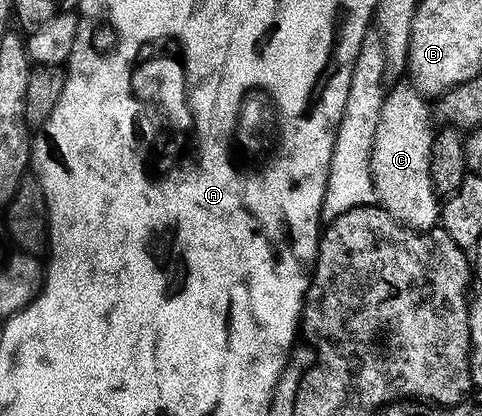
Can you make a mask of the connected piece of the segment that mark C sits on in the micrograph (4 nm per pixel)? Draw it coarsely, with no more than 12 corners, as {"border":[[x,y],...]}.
{"border":[[410,82],[374,130],[376,197],[408,228],[437,227],[434,116]]}

